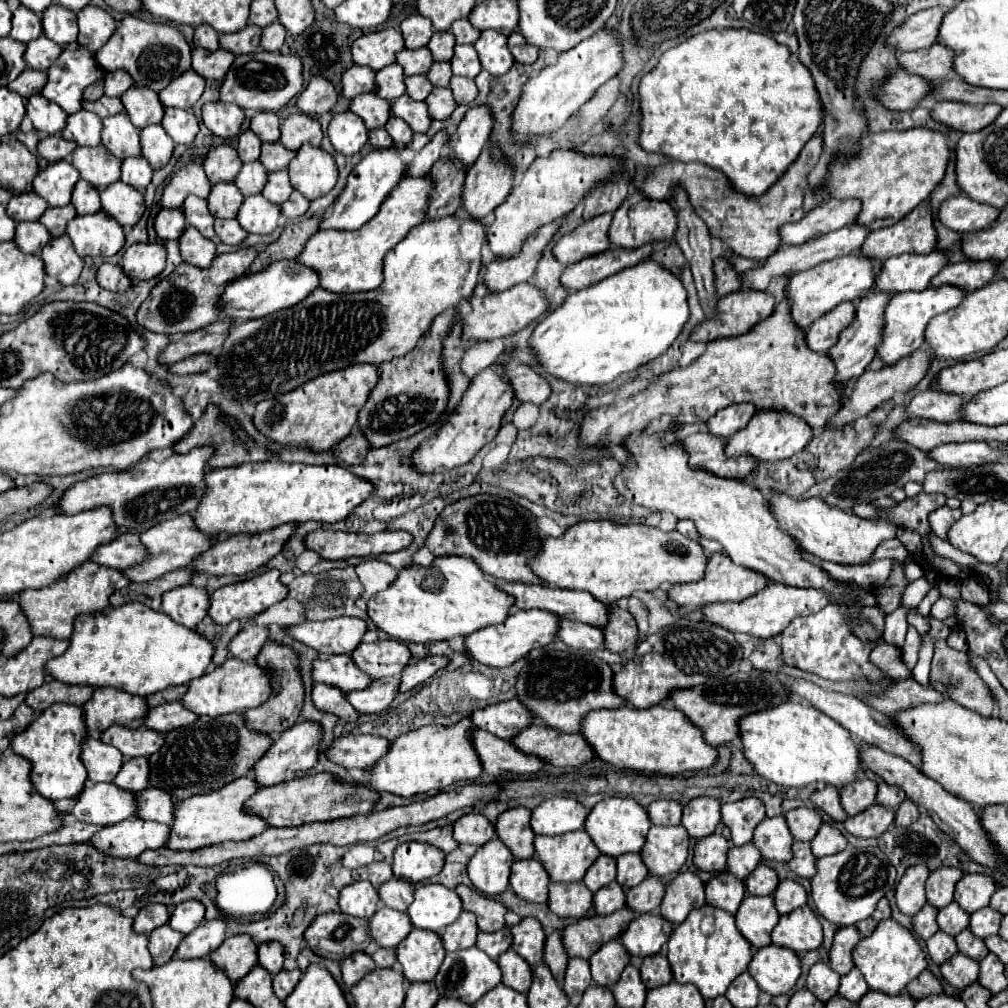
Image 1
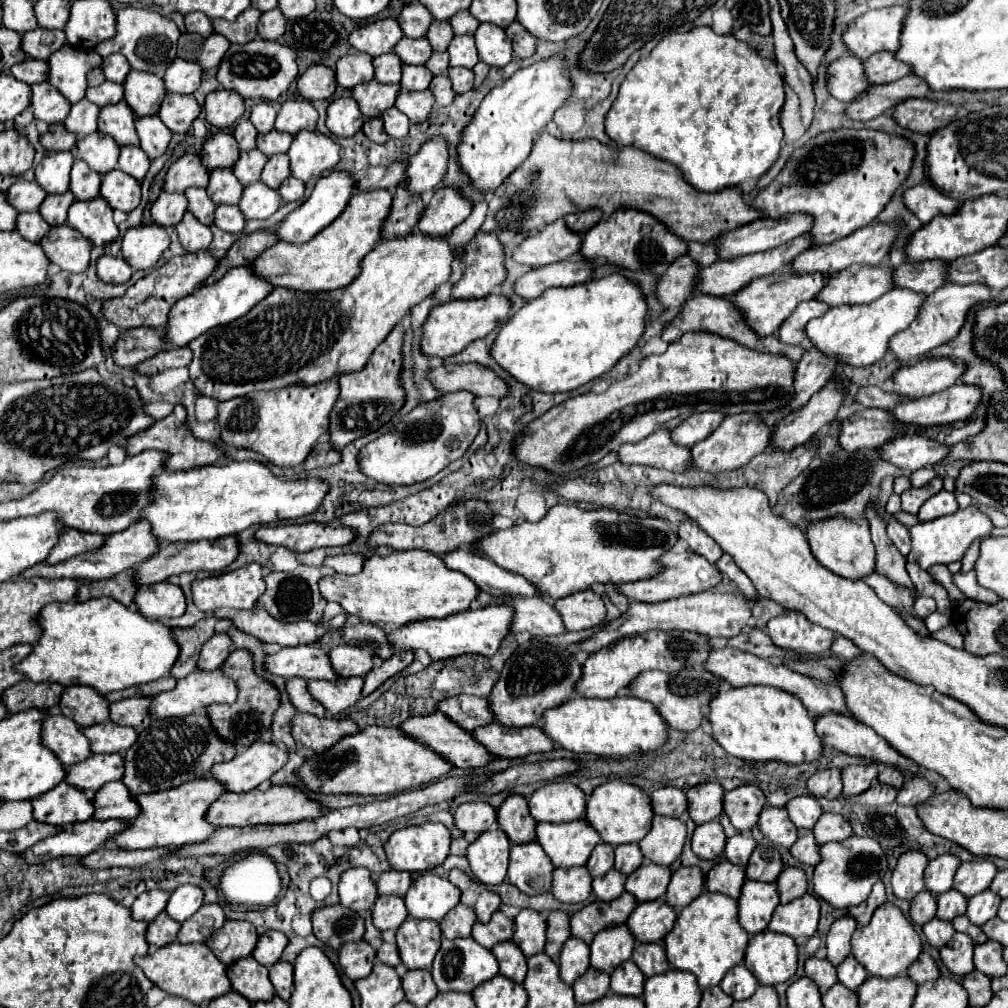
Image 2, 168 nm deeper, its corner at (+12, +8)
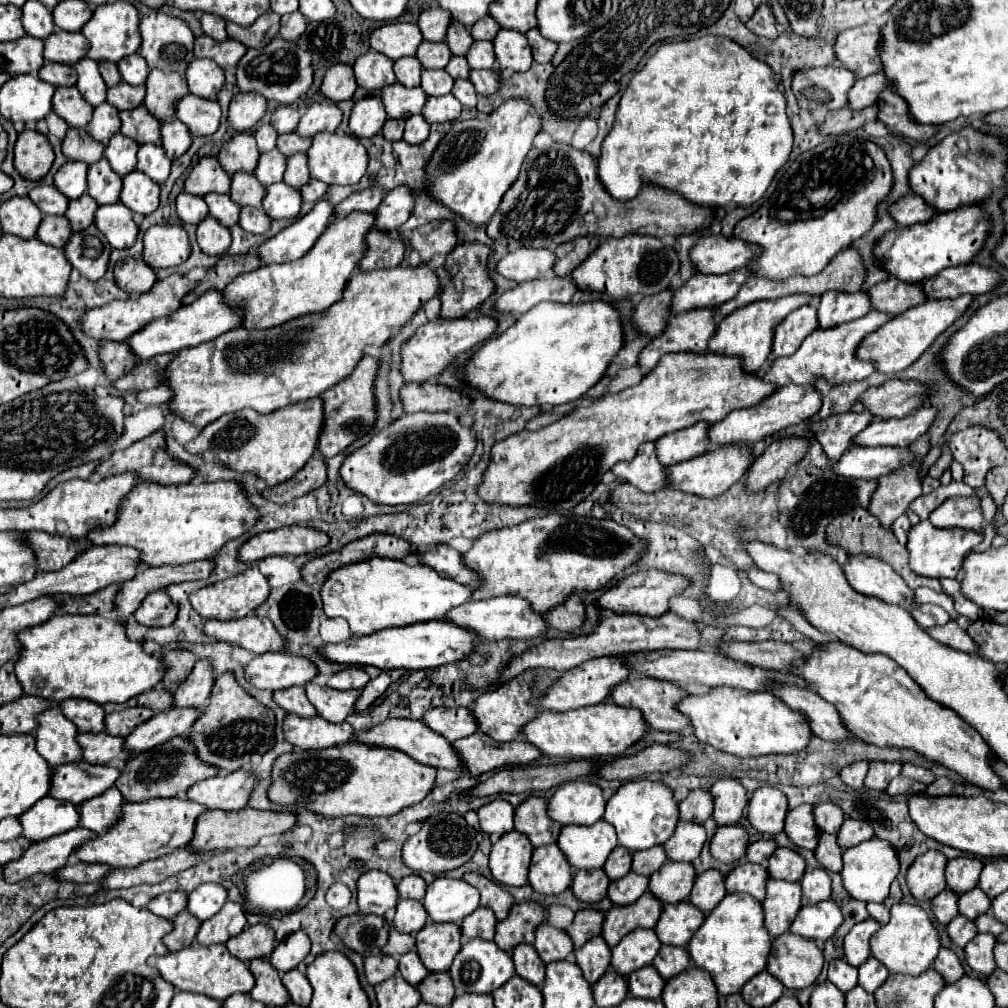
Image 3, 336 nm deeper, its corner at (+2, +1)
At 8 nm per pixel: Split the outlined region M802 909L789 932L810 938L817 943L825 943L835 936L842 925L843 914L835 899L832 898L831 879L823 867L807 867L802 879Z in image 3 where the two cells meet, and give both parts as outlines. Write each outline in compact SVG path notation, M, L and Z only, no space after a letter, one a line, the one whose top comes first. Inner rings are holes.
M807 867L799 882L802 886L803 906L813 905L832 898L833 890L830 875L823 867Z
M835 899L822 900L813 905L802 906L789 932L810 938L817 943L825 943L835 936L842 925L843 914Z

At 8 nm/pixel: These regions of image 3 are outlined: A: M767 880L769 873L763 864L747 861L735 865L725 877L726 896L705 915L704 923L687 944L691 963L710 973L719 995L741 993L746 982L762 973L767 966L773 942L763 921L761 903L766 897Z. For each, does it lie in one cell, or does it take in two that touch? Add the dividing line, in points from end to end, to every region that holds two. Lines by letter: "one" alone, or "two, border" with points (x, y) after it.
A: two, border (727, 893), (749, 893), (760, 903)

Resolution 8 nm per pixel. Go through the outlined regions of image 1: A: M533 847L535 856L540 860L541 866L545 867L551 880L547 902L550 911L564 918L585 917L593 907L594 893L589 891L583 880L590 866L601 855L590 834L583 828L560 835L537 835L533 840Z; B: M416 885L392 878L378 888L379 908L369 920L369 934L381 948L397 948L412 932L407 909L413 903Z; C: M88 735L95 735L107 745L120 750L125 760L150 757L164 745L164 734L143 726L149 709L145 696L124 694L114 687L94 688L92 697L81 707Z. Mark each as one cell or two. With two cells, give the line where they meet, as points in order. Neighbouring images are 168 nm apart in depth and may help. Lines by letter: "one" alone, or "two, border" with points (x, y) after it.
A: two, border (551, 882), (567, 882), (582, 882)
B: two, border (380, 903), (393, 909), (406, 912)
C: two, border (142, 726), (128, 728), (120, 724), (113, 724), (97, 736)

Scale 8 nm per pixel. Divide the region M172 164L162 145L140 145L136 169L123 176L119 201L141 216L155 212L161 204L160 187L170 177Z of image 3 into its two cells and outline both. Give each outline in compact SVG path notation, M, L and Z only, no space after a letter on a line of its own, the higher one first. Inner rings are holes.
M142 144L137 152L136 169L153 178L153 182L164 184L170 177L172 159L168 158L162 145Z
M134 169L123 176L120 202L138 215L149 215L159 208L161 185L153 182L144 172Z

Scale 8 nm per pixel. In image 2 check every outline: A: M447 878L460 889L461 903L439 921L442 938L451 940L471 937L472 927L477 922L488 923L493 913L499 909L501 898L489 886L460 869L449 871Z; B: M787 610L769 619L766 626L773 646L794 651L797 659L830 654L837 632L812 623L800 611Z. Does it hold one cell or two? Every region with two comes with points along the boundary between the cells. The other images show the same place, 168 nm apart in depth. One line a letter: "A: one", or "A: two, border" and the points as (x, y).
A: two, border (461, 903), (468, 906), (475, 913), (477, 921)
B: one

